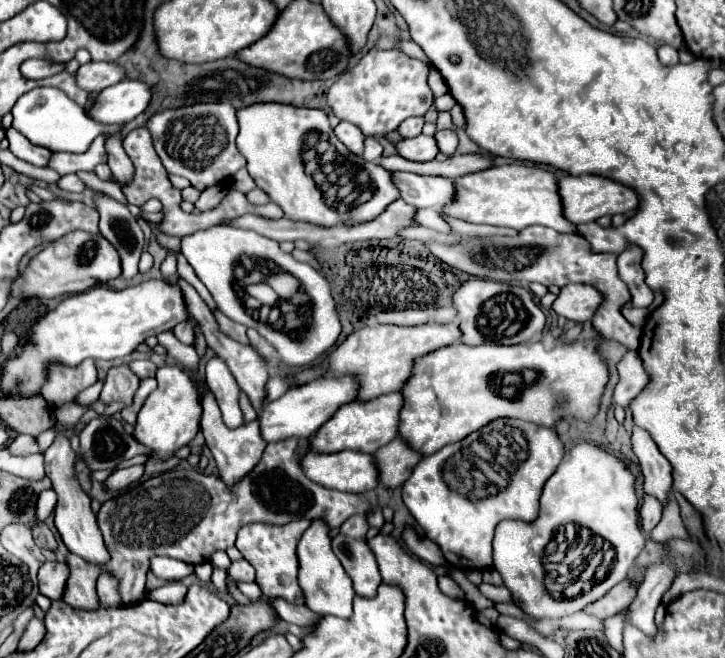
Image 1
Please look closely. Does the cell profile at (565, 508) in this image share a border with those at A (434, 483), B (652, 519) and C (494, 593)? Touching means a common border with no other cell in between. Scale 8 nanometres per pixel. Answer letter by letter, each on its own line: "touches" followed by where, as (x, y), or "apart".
A: touches (524, 519)
B: touches (638, 520)
C: touches (509, 591)

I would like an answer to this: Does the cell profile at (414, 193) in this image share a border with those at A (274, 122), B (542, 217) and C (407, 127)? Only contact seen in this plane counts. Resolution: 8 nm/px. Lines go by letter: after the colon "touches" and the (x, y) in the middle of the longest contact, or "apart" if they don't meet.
A: touches (394, 183)
B: touches (454, 191)
C: apart

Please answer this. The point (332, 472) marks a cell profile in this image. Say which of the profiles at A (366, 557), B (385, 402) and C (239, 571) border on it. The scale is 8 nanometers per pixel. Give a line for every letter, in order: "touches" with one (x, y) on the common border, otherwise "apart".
A: apart
B: touches (342, 451)
C: apart

